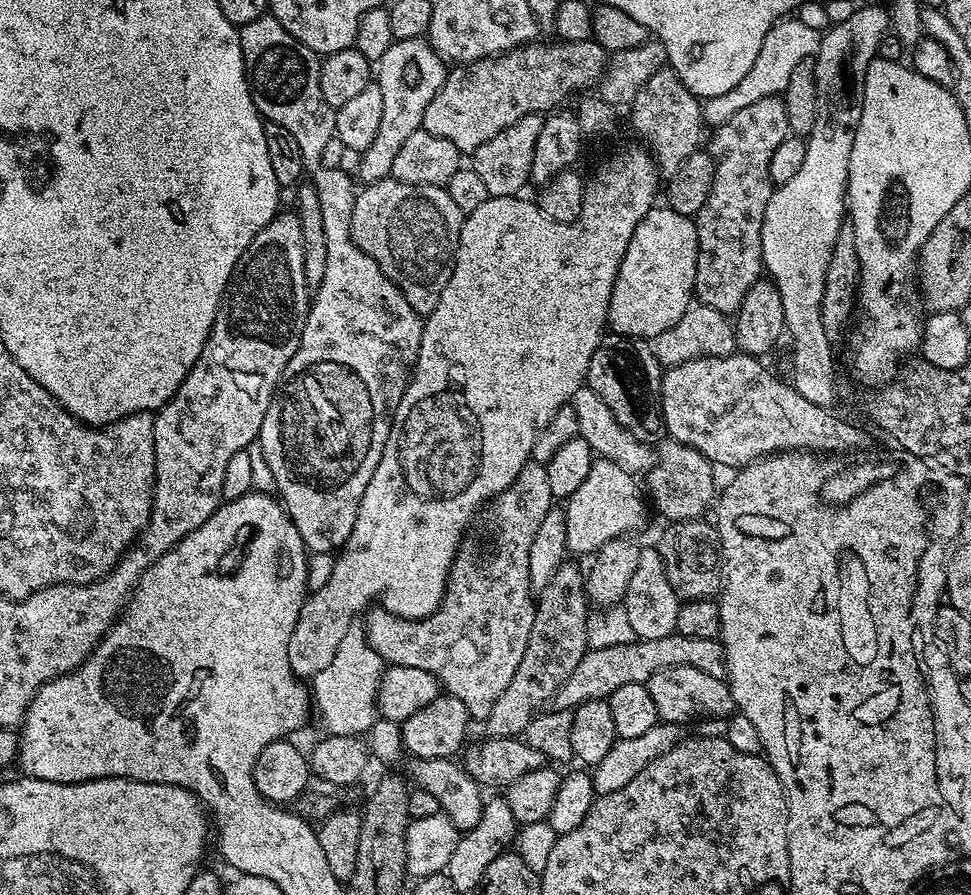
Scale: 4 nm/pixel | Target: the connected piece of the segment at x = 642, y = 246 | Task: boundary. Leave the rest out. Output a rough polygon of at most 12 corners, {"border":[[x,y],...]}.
{"border":[[693,217],[638,222],[607,327],[655,338],[693,303]]}

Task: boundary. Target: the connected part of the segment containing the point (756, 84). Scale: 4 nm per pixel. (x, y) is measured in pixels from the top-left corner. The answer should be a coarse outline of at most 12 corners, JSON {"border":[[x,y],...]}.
{"border":[[796,18],[762,38],[750,74],[703,101],[715,126],[760,98],[780,96],[798,62],[815,57],[821,33]]}

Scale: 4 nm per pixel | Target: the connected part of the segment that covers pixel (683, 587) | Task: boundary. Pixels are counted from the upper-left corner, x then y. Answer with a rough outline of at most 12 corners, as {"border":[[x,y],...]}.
{"border":[[701,518],[669,523],[658,541],[681,601],[722,587],[720,535]]}

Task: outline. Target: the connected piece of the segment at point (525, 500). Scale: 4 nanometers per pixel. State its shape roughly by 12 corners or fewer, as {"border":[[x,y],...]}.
{"border":[[529,462],[476,513],[431,616],[364,637],[487,721],[534,626],[530,542],[553,506]]}

